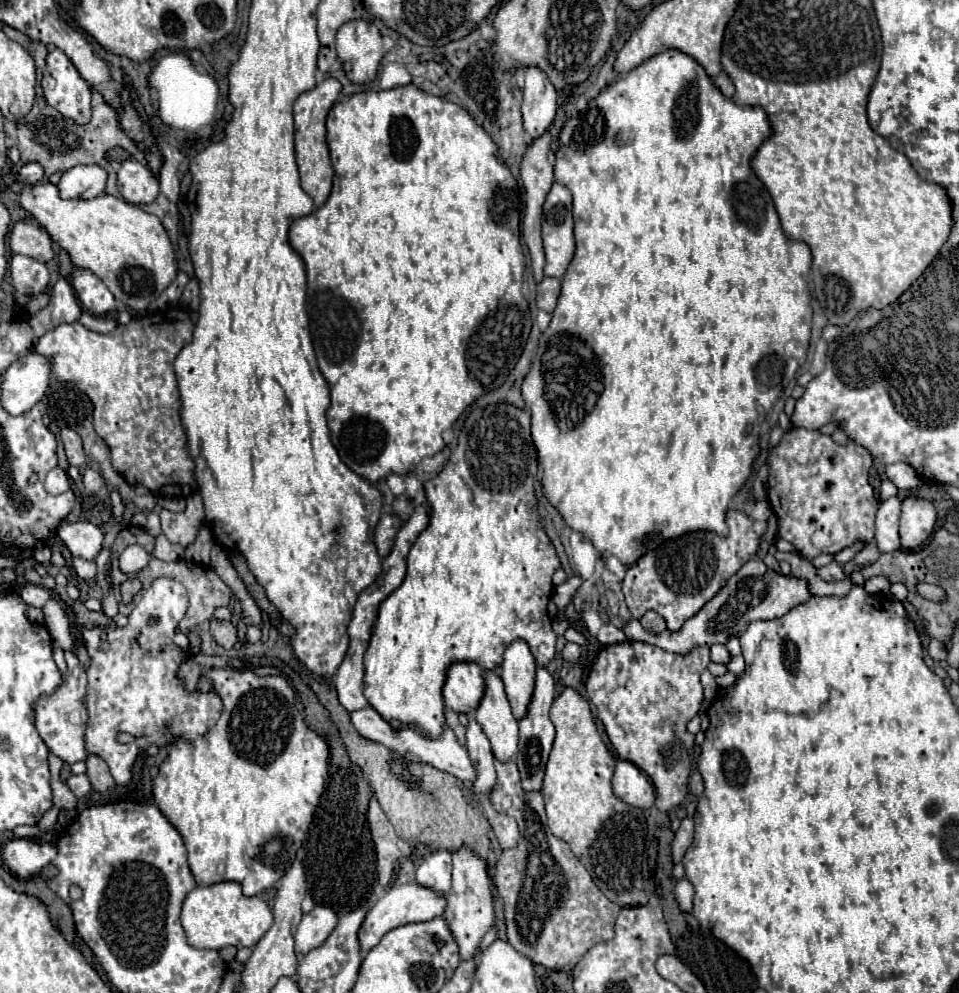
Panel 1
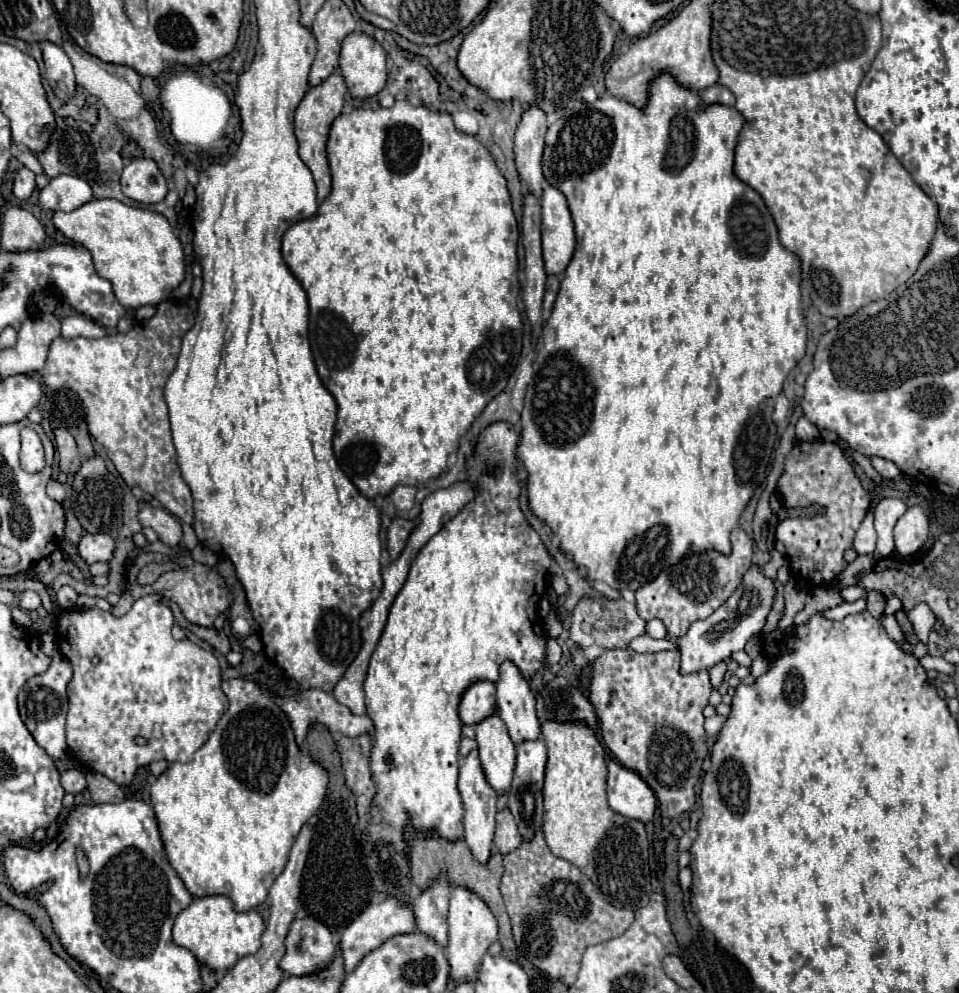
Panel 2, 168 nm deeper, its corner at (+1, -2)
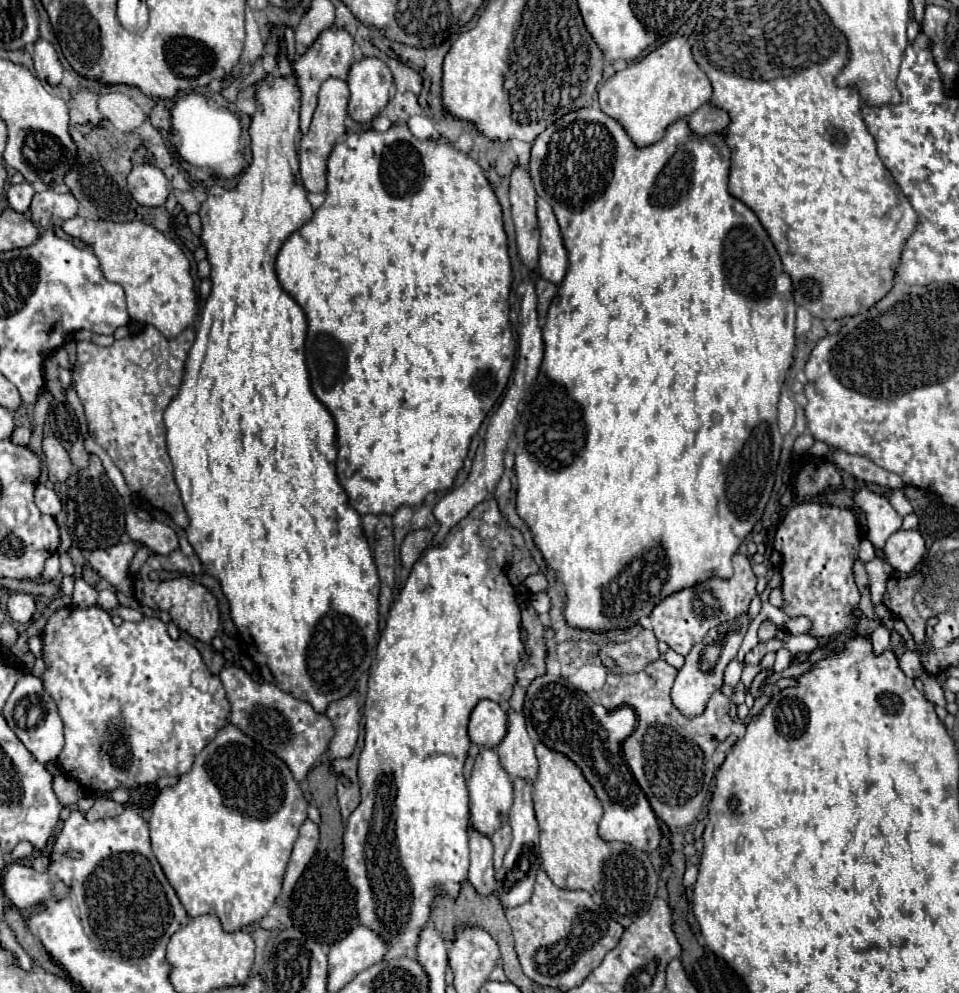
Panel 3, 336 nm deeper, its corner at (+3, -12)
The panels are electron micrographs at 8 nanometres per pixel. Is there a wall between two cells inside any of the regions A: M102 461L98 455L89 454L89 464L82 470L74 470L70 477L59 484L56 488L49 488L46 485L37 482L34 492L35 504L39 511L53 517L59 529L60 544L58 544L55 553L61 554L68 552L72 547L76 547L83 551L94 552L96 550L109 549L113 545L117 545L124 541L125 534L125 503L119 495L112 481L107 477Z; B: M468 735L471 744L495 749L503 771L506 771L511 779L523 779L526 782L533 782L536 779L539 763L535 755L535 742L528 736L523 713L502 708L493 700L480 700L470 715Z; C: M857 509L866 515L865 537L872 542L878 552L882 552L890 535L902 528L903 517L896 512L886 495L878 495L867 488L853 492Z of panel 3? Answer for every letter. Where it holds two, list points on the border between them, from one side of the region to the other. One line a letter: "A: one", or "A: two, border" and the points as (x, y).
A: two, border (56, 489), (61, 508), (53, 518)
B: two, border (507, 709), (507, 729), (503, 739), (495, 748)
C: one

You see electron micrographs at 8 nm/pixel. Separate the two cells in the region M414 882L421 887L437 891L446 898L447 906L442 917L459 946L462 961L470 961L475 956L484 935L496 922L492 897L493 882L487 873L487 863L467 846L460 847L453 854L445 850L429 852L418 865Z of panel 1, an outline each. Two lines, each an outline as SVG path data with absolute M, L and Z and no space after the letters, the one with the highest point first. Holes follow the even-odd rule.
M467 846L460 847L452 854L452 888L446 898L447 906L442 913L449 930L452 931L462 961L470 961L475 956L484 935L494 927L496 914L492 897L492 884L487 873L487 863L475 855Z
M445 850L429 852L418 865L414 882L447 898L452 888L452 854Z

